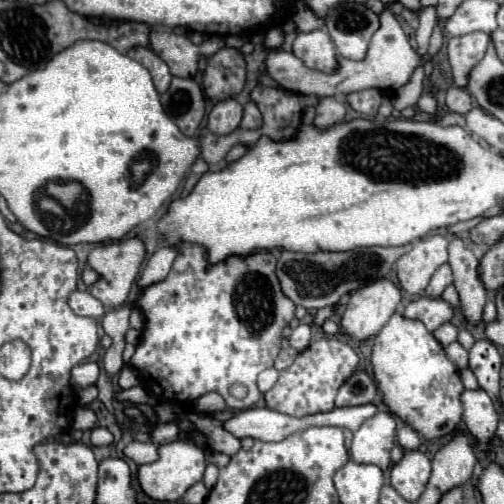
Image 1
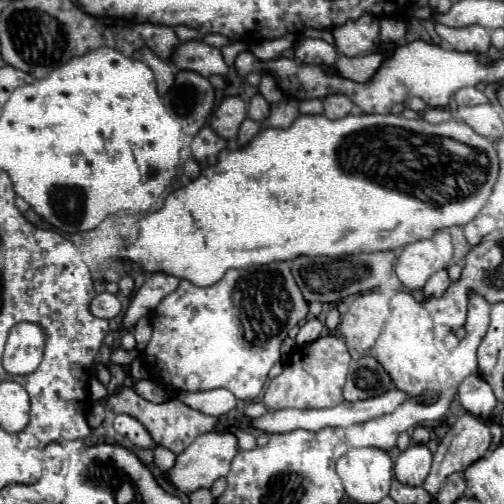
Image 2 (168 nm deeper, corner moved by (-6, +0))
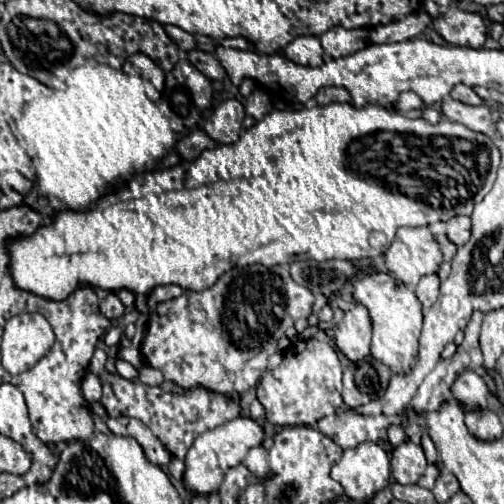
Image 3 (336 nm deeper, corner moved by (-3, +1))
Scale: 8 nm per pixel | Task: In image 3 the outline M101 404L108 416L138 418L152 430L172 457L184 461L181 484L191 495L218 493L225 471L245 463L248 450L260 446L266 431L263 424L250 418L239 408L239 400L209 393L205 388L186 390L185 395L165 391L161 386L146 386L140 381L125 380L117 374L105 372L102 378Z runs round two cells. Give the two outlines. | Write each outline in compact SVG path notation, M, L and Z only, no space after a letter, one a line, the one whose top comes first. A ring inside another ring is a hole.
M116 372L103 374L100 402L108 416L123 415L141 420L159 438L172 457L182 461L197 436L244 414L244 408L241 410L237 404L239 400L209 393L205 388L186 390L185 395L181 395L165 391L161 386L146 386L140 381L125 380Z
M244 413L239 417L216 426L208 432L203 432L193 441L193 445L187 451L184 464L185 470L181 484L185 484L187 490L191 490L191 495L209 495L218 493L221 483L224 482L225 471L237 464L245 463L248 450L254 446L260 446L266 431L261 428L263 424L250 418L250 415Z

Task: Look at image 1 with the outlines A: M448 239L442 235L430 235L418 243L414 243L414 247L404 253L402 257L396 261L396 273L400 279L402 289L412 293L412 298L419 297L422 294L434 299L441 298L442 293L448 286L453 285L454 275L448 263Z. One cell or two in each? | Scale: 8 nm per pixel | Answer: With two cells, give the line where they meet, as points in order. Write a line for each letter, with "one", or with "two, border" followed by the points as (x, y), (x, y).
A: two, border (447, 262), (433, 274), (425, 286), (425, 293)

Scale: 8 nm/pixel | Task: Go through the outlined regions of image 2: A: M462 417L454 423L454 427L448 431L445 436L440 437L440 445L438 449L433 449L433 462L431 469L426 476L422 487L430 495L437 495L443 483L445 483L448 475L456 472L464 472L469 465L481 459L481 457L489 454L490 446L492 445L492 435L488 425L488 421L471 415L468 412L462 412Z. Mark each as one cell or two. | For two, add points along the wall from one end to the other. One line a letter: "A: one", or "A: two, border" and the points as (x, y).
A: one

